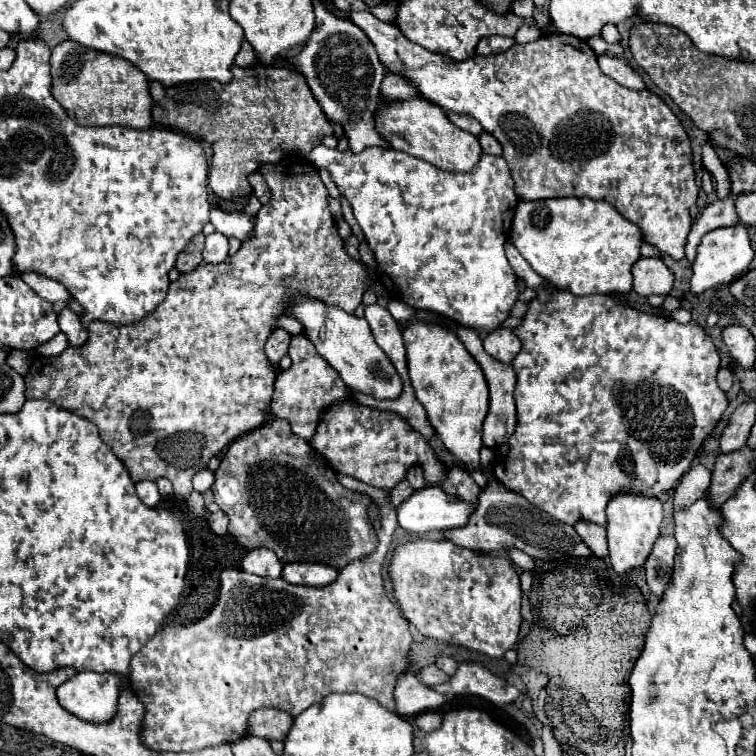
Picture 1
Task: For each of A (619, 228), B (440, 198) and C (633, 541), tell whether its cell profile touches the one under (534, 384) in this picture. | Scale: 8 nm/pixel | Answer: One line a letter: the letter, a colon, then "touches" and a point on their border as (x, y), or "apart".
A: touches (548, 279)
B: touches (509, 262)
C: touches (626, 492)

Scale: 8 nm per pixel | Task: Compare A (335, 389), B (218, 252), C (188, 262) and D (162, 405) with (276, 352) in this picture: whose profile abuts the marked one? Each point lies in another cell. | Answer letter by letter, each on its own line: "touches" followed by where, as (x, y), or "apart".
A: touches (289, 344)
B: apart
C: apart
D: touches (266, 353)

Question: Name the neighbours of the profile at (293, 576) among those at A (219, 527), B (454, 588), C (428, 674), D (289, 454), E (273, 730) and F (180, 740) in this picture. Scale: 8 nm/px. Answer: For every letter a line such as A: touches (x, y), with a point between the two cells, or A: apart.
A: apart
B: apart
C: apart
D: touches (313, 562)
E: apart
F: touches (308, 585)

